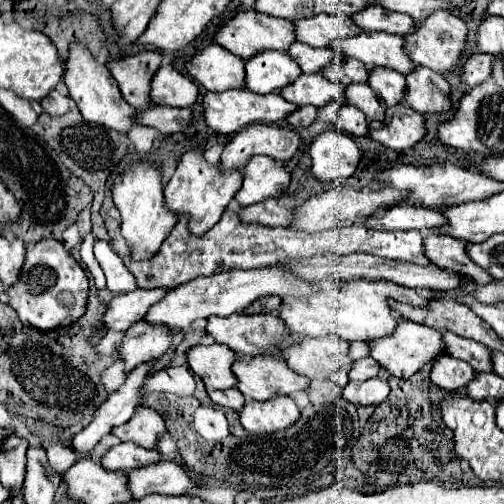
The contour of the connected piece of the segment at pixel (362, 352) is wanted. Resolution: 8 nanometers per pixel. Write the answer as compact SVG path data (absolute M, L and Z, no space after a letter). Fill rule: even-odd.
M353 341L350 343L349 355L352 360L369 356L369 347L363 341Z

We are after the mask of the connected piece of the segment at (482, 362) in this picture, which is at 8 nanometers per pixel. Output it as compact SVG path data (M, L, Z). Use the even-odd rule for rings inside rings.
M442 331L442 337L444 337L446 349L452 357L466 361L468 365L472 365L474 371L480 371L480 373L492 371L492 351L488 347L484 347L472 339L458 337L450 331Z

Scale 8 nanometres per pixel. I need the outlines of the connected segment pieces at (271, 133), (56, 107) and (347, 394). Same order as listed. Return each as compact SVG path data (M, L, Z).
M252 125L240 131L222 151L220 169L240 171L254 155L266 155L276 163L286 163L300 147L296 131L278 125Z
M52 91L46 99L40 101L40 105L48 115L64 115L70 107L70 97L62 95L60 91Z
M374 377L368 381L350 381L344 387L344 399L354 405L380 405L390 393L388 381L384 377Z

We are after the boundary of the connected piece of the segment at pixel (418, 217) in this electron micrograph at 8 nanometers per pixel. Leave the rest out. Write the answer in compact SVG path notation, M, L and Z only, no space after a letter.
M398 205L388 209L384 217L368 219L366 225L368 229L376 231L438 231L442 225L446 225L446 217L440 211Z

